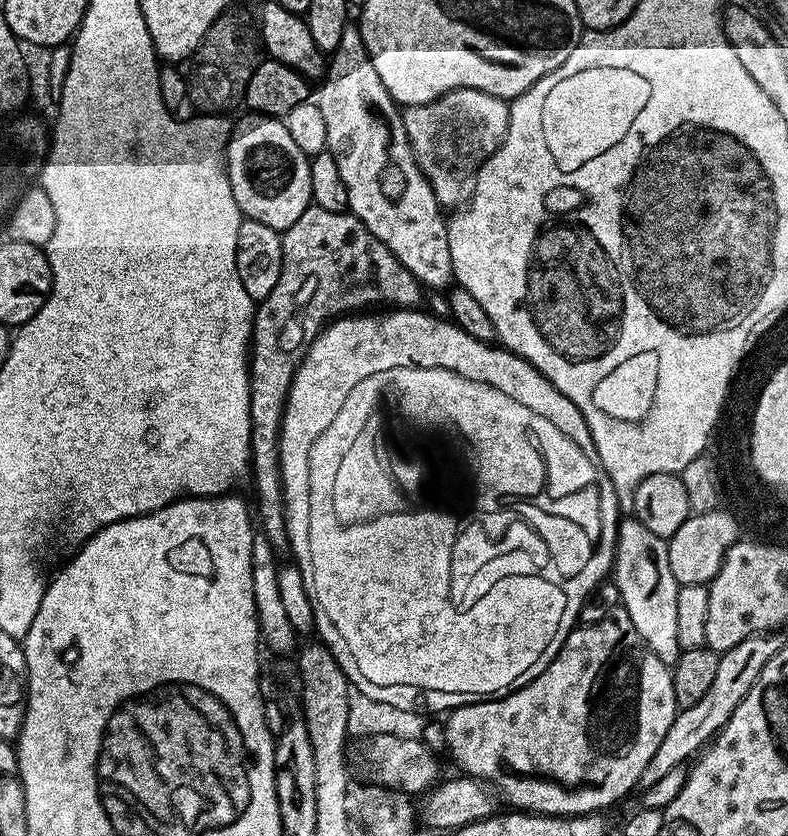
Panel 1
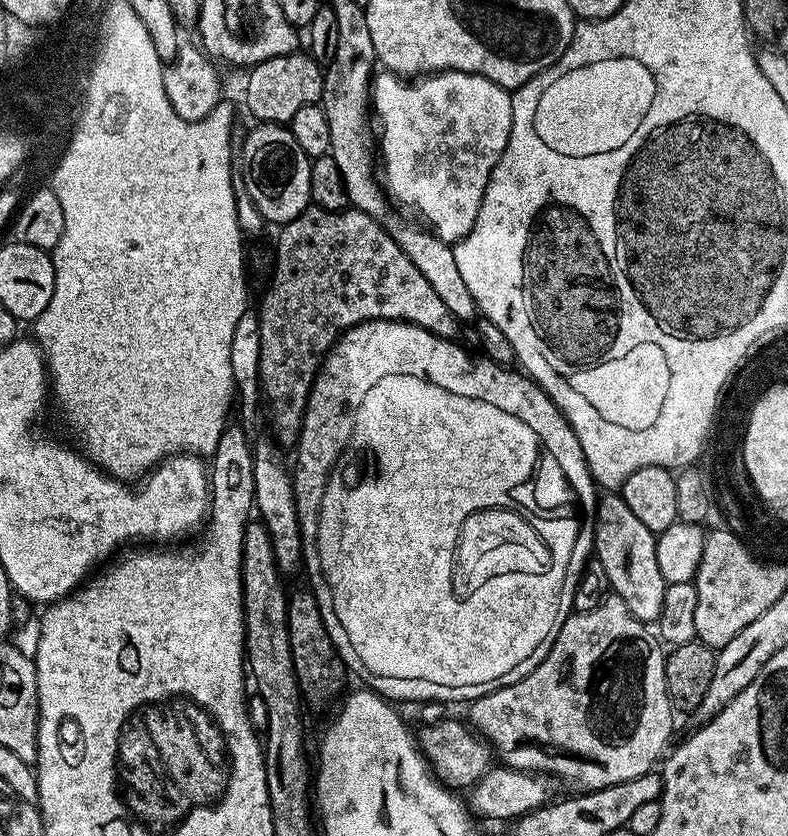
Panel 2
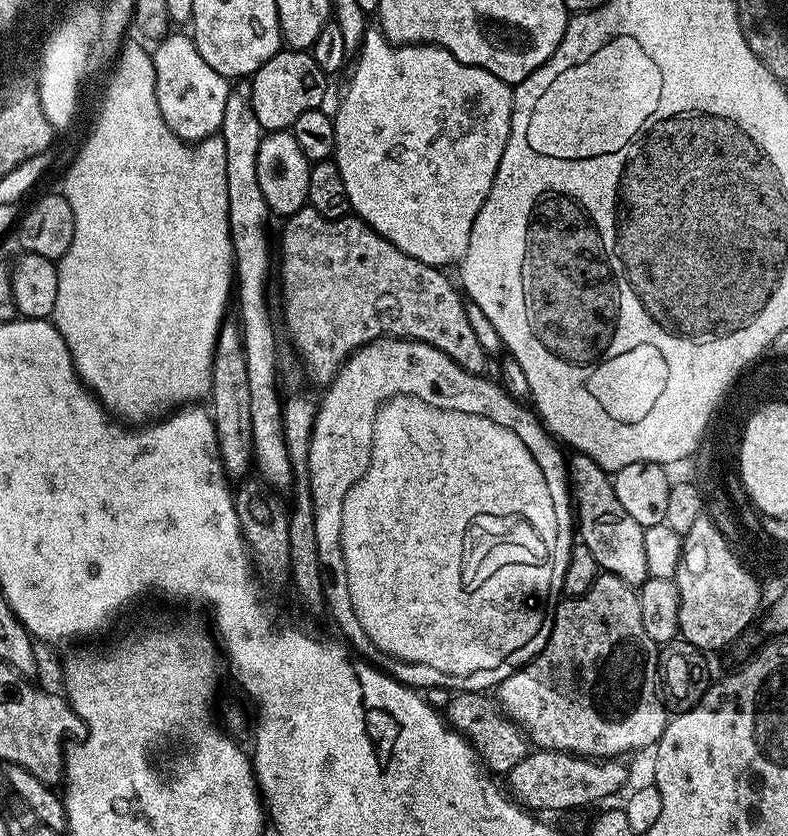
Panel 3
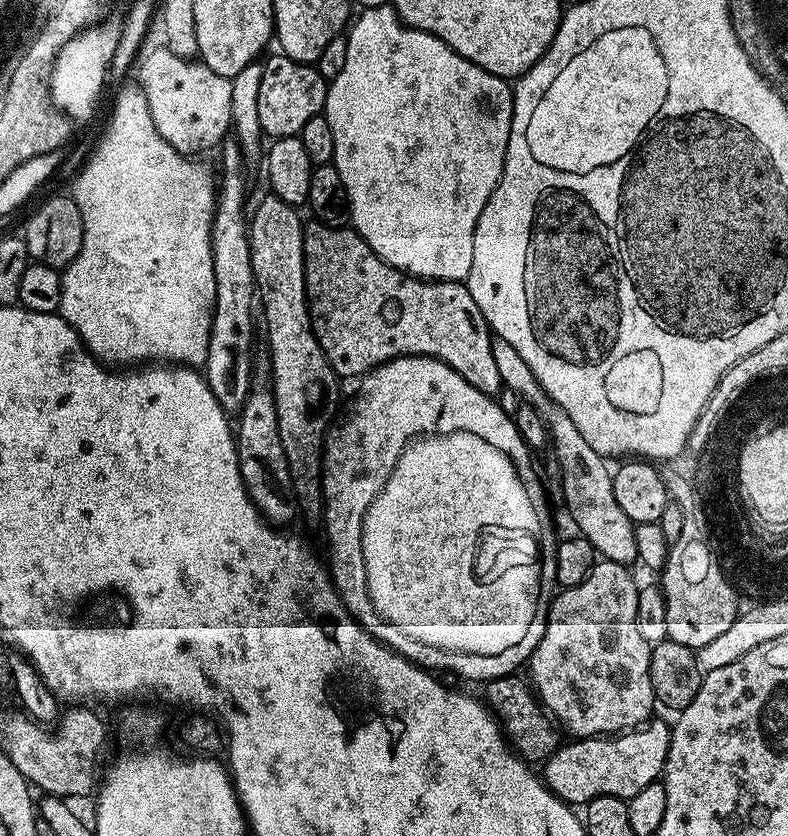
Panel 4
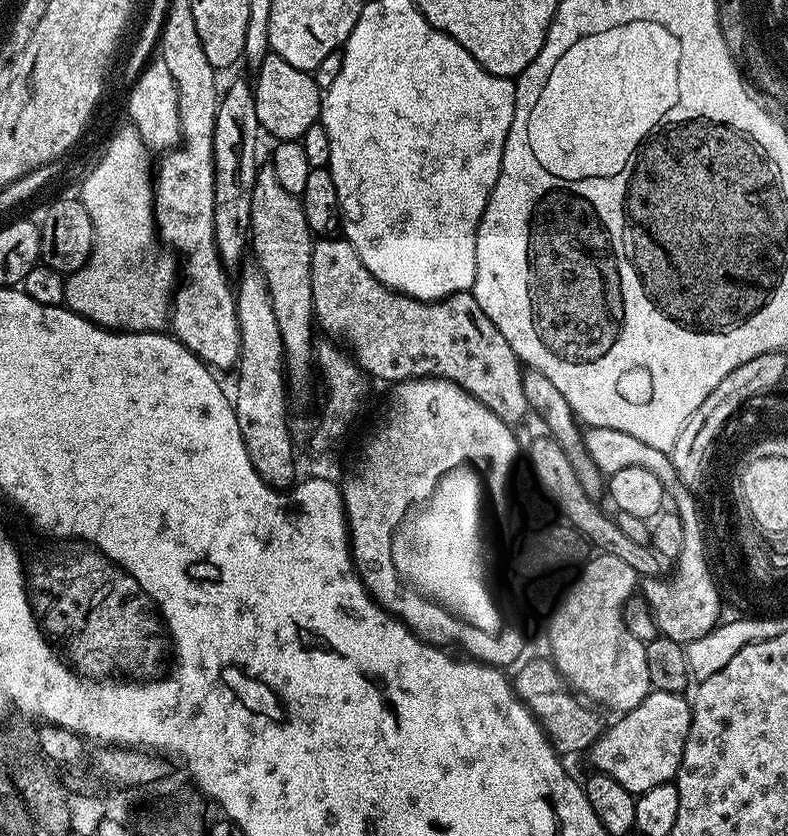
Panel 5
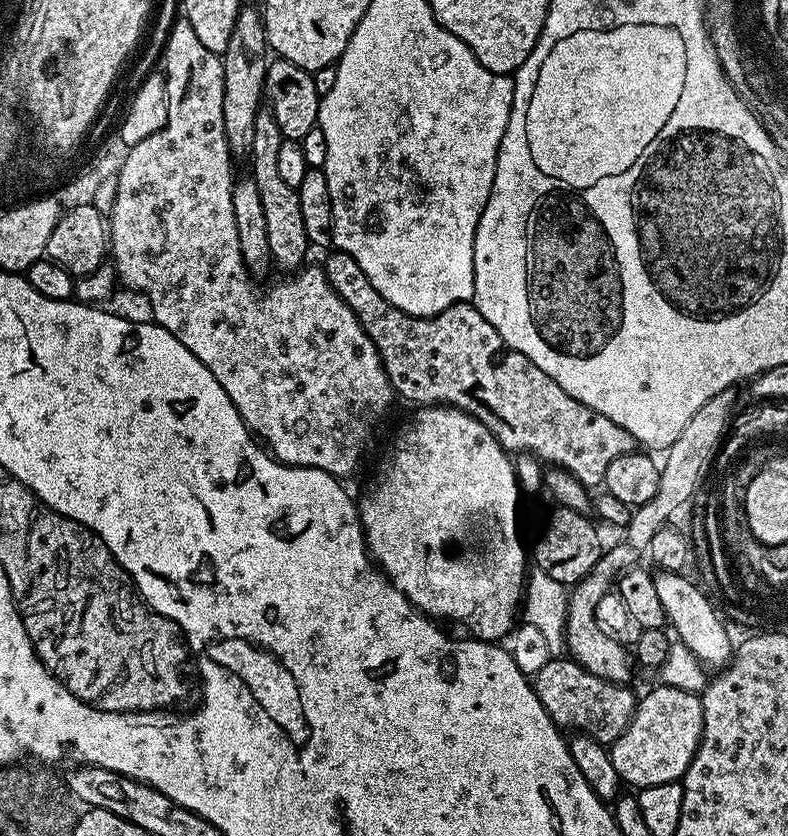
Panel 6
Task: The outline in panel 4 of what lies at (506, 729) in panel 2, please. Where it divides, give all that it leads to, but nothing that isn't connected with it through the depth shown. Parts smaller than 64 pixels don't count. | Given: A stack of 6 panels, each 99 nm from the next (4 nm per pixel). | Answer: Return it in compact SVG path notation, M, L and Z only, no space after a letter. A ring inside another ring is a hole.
M600 558L595 561L593 567L577 585L557 591L558 594L556 601L552 604L552 609L549 612L547 609L546 612L546 622L548 618L548 625L546 623L543 625L540 638L535 641L534 647L526 660L526 665L528 664L526 676L540 703L548 709L552 719L556 721L557 725L565 733L573 732L571 735L576 738L611 736L626 732L643 725L653 715L652 708L654 709L656 704L656 695L650 686L650 654L652 653L652 645L646 642L646 638L642 638L642 634L638 630L638 618L636 615L638 614L638 594L640 593L640 588L638 583L636 584L635 578L628 572L631 572L629 565Z

